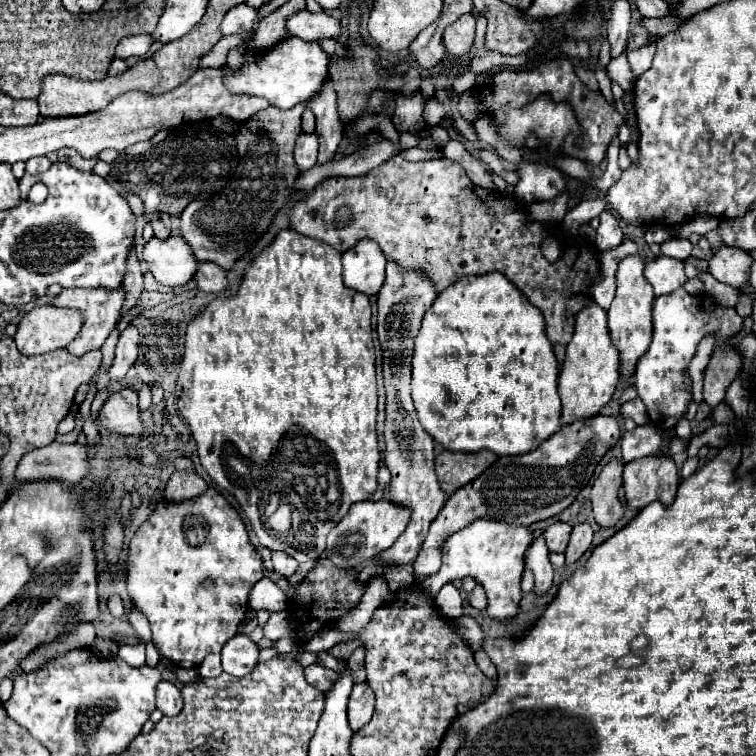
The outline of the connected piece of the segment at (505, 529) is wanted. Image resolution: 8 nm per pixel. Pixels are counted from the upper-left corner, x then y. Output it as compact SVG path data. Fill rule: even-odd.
M487 516L477 518L473 524L447 538L447 542L443 544L441 570L433 576L427 576L427 579L415 578L413 586L435 598L445 582L471 576L477 584L485 588L489 618L499 622L511 620L519 612L521 572L525 568L525 552L531 542L533 542L533 530L527 526L509 526L505 522Z

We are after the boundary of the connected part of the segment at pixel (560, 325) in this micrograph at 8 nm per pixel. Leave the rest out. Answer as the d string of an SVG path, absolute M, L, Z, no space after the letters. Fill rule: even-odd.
M393 156L389 162L373 168L365 176L357 176L351 180L343 176L327 178L309 198L305 198L293 208L289 218L299 234L321 240L333 246L337 252L351 250L363 238L375 240L381 246L385 258L393 260L403 270L427 274L427 278L435 284L437 292L443 292L447 286L455 284L463 276L483 276L489 272L501 272L527 296L527 300L535 308L541 310L541 314L545 316L547 338L551 340L551 344L561 346L569 344L575 330L577 314L585 306L589 306L589 302L593 302L591 288L597 284L597 276L601 272L601 252L597 250L595 242L583 236L569 236L565 232L563 240L559 240L563 252L555 264L549 264L541 254L541 244L551 236L559 238L561 226L531 220L523 202L517 202L517 198L505 196L501 192L497 196L495 190L487 190L483 186L473 184L463 166L451 160L407 162L401 156ZM341 206L347 206L353 212L353 224L345 228L335 228L335 212Z

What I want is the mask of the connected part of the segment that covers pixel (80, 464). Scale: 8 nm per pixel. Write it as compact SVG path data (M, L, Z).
M51 442L49 446L37 448L27 452L15 472L15 478L21 482L25 480L59 480L63 484L77 484L87 476L87 448L85 444L61 444L61 442Z

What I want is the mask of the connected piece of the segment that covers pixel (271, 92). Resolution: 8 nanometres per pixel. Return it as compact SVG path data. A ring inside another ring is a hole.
M287 38L273 46L273 50L267 50L265 54L253 54L253 48L247 46L245 64L239 72L225 70L225 86L233 92L245 92L251 96L263 96L273 106L281 110L289 110L297 104L309 102L315 94L321 92L321 86L325 84L329 76L329 66L333 58L327 54L321 44L317 42L305 42L301 38Z

